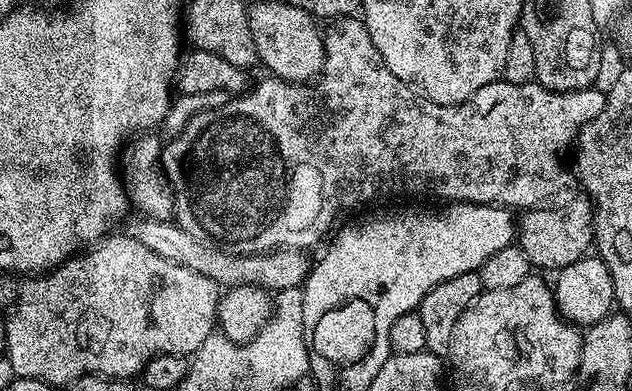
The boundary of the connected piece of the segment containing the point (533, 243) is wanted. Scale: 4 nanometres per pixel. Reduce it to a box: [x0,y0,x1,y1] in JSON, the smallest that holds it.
[515,197,594,272]

